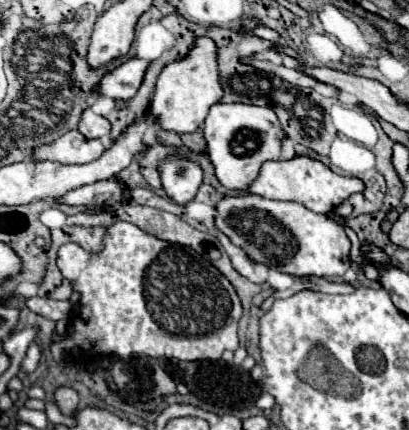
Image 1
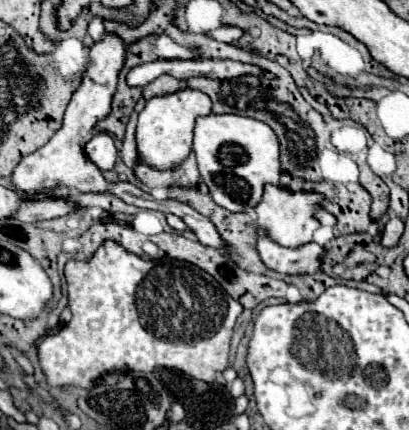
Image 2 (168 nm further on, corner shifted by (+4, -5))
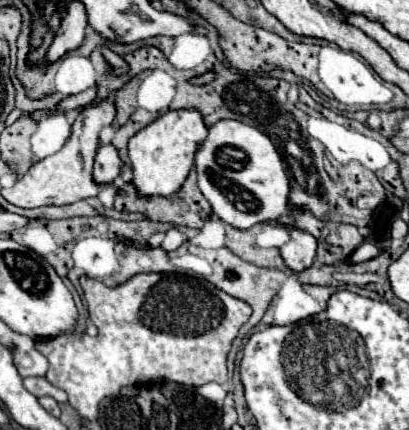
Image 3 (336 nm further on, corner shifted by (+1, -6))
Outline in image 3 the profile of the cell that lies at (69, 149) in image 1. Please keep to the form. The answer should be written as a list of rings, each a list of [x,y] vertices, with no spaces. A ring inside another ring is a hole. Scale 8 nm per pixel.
[[[112,101],[84,107],[84,111],[78,115],[78,119],[72,127],[70,139],[64,143],[64,147],[58,153],[54,153],[54,155],[38,161],[34,167],[30,167],[30,171],[24,177],[20,177],[14,183],[14,187],[2,189],[2,197],[16,207],[34,209],[34,207],[46,207],[46,205],[70,205],[80,199],[98,195],[98,191],[104,187],[112,187],[112,185],[98,185],[92,179],[92,165],[94,165],[96,149],[98,149],[98,135],[100,135],[102,127],[112,125],[114,115],[116,115],[116,109],[114,109]]]

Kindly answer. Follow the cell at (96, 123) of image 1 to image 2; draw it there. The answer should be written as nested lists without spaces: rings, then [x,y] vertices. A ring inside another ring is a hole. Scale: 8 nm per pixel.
[[[97,132],[85,146],[87,156],[101,168],[101,170],[111,170],[117,158],[117,150],[113,144],[113,138],[107,132]]]

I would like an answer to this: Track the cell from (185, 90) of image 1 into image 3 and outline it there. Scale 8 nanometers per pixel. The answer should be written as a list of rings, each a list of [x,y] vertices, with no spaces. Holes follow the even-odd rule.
[[[170,111],[160,115],[154,123],[138,131],[130,139],[130,161],[134,171],[134,187],[140,197],[172,197],[180,191],[184,179],[194,167],[194,155],[200,143],[206,139],[208,129],[204,127],[198,111]]]

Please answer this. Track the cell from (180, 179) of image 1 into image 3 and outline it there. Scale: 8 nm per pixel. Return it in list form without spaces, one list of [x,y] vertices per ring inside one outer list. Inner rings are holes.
[[[170,229],[170,231],[166,233],[166,237],[164,237],[164,241],[160,243],[160,247],[162,247],[164,251],[174,251],[174,249],[178,249],[184,241],[186,241],[186,237],[184,237],[178,229]]]

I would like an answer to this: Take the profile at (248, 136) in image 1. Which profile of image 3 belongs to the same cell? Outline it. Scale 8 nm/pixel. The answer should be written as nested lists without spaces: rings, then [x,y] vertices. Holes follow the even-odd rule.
[[[224,119],[208,129],[208,137],[196,153],[196,171],[198,187],[208,199],[212,213],[240,231],[256,223],[276,221],[290,207],[290,181],[278,151],[262,131],[242,121]]]

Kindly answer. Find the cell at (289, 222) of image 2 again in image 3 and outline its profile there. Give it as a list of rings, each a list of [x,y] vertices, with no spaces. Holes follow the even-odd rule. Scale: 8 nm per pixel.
[[[292,227],[290,235],[292,235],[290,241],[280,247],[282,249],[280,255],[290,271],[300,273],[308,269],[316,259],[316,239],[310,233],[300,231],[296,227]]]

